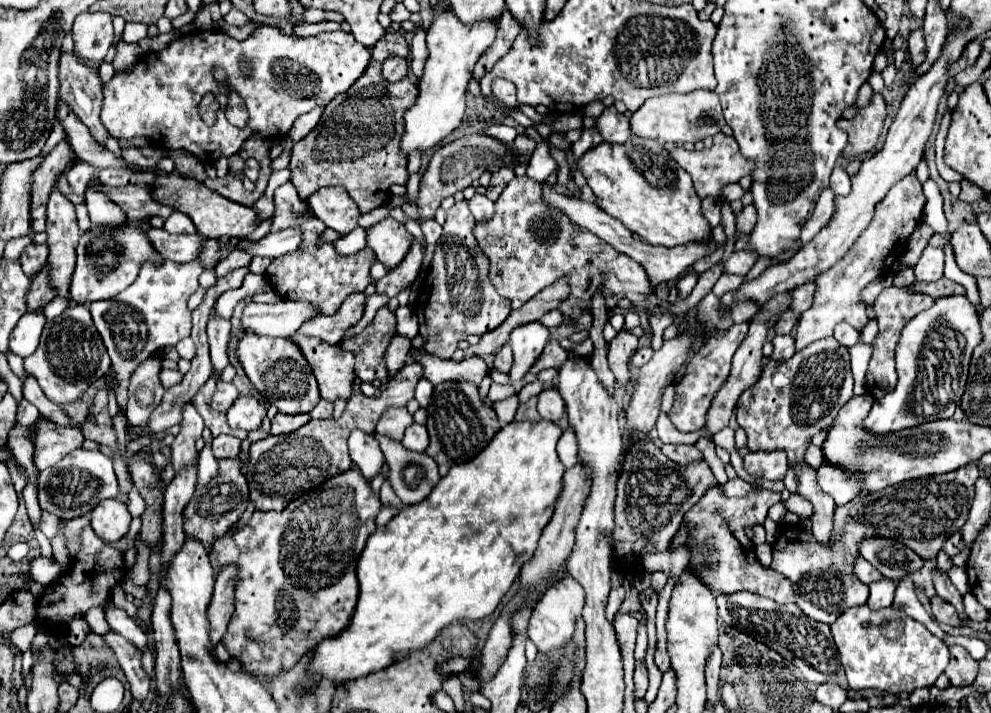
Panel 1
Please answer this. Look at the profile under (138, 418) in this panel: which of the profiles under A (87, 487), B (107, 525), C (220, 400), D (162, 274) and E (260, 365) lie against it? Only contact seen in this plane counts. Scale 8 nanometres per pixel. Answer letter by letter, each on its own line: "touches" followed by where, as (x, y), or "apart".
A: apart
B: apart
C: apart
D: touches (131, 377)
E: apart

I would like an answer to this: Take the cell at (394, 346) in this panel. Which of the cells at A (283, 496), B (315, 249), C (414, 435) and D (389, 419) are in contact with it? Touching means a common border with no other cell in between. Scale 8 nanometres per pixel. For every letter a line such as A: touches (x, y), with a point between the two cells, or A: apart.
A: touches (399, 369)
B: apart
C: apart
D: apart

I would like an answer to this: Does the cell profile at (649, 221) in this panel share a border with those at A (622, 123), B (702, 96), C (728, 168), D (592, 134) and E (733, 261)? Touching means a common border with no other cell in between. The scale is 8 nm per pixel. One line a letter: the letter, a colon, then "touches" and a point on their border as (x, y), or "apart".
A: touches (616, 143)
B: touches (648, 137)
C: touches (687, 172)
D: touches (590, 149)
E: apart

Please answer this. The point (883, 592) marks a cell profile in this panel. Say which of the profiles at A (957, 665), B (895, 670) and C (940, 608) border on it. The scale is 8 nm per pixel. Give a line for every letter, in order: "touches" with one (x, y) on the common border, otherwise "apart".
A: apart
B: touches (877, 609)
C: apart

